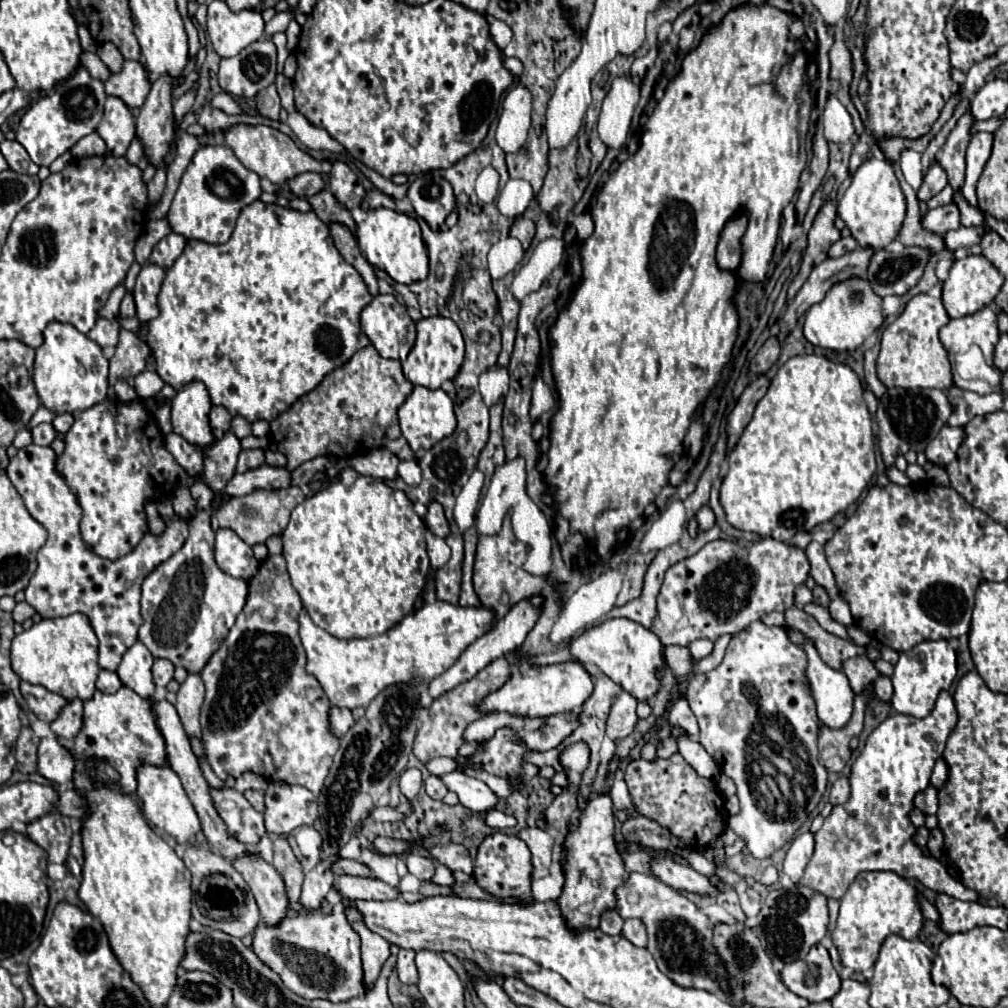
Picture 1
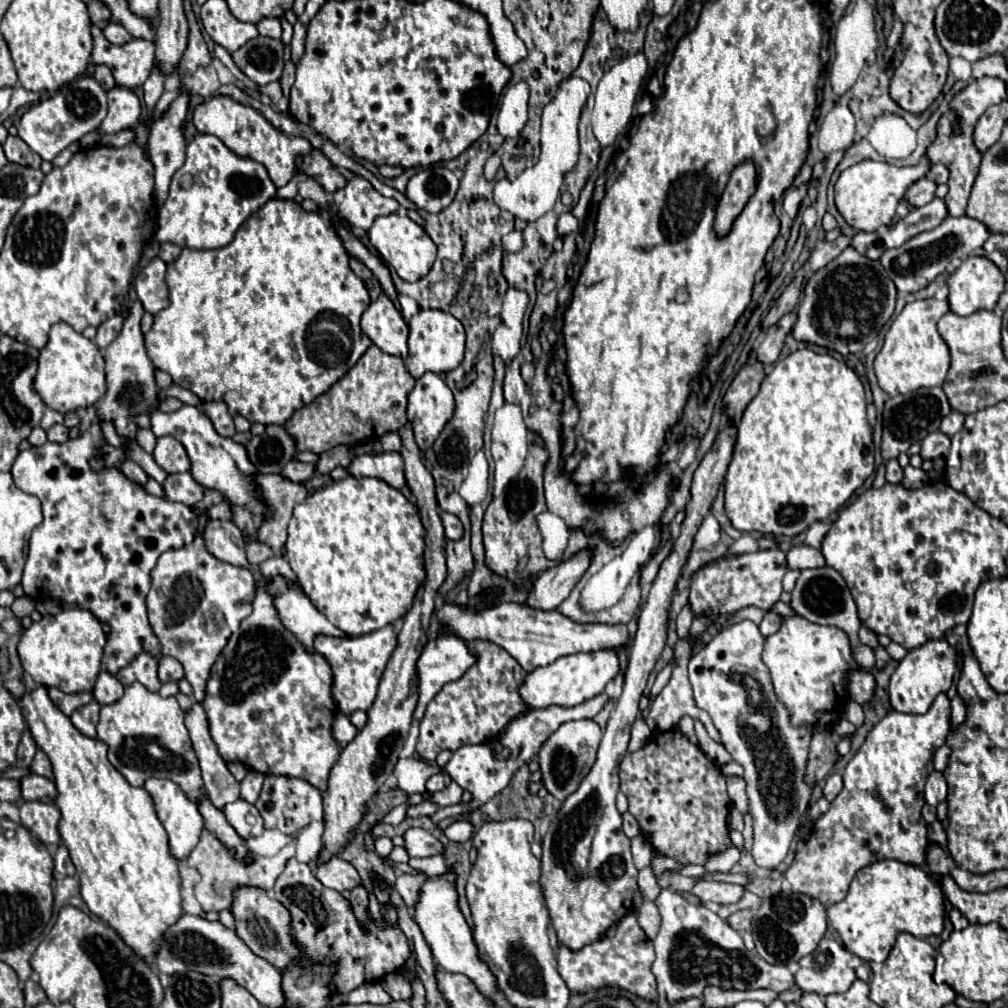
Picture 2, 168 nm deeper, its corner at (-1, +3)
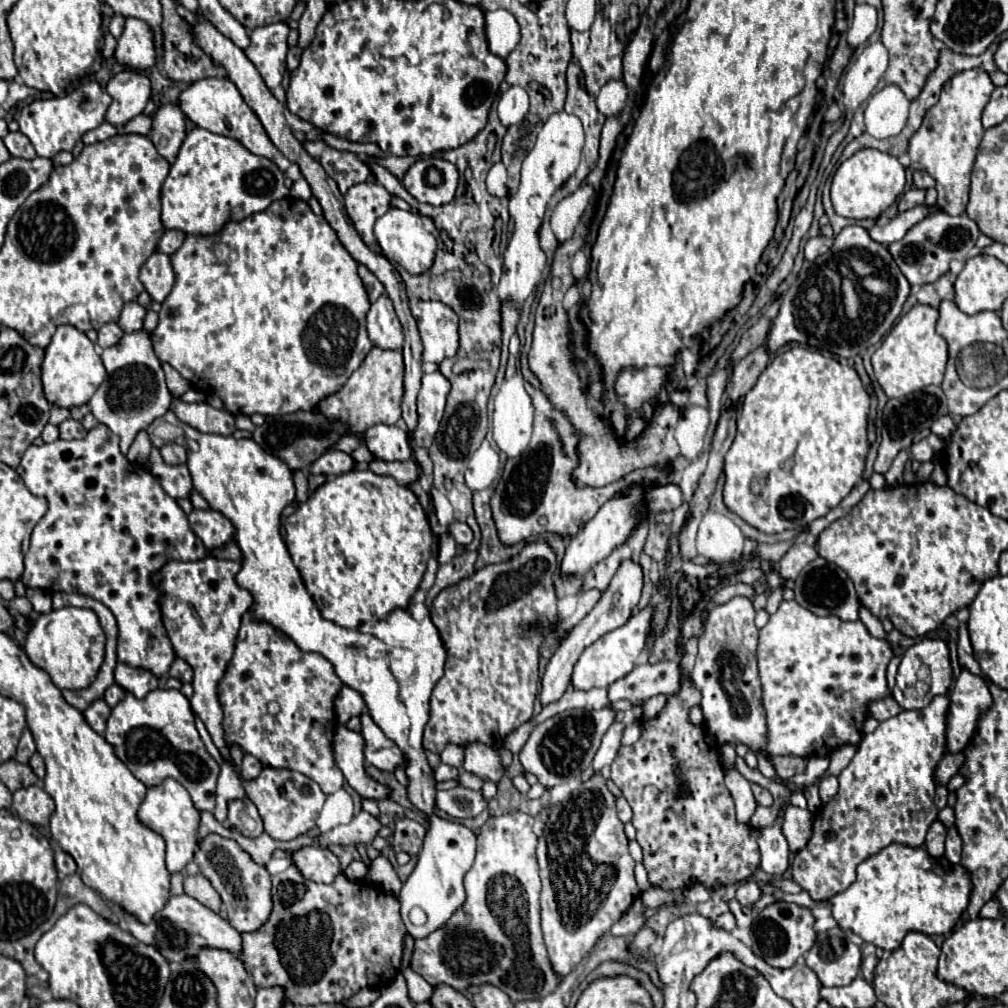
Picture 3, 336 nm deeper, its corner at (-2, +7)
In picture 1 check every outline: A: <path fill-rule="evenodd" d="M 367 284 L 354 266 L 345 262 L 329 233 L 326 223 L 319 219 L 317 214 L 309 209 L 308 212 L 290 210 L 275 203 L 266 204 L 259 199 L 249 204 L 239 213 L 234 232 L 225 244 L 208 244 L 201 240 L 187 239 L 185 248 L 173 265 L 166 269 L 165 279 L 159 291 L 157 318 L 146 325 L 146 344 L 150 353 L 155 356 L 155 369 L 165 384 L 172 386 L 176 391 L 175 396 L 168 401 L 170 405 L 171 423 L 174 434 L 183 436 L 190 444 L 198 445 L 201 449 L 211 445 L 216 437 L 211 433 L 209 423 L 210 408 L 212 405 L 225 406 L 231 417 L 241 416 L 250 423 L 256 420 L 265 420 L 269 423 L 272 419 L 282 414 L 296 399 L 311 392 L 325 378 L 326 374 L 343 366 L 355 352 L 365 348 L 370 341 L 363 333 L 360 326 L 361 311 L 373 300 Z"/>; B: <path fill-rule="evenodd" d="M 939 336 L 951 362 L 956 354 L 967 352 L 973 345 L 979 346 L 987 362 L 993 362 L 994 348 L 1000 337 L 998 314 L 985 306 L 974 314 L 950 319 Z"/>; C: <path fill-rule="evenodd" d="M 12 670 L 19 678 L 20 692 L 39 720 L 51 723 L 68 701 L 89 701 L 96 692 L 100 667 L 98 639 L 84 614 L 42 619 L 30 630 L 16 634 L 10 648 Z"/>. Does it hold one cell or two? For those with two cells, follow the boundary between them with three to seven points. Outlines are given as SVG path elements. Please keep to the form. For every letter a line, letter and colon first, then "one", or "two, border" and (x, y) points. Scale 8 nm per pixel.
A: two, border (175, 390), (185, 382), (197, 378), (204, 385), (211, 405)
B: one
C: two, border (22, 681), (42, 685), (50, 691), (59, 693), (68, 700)

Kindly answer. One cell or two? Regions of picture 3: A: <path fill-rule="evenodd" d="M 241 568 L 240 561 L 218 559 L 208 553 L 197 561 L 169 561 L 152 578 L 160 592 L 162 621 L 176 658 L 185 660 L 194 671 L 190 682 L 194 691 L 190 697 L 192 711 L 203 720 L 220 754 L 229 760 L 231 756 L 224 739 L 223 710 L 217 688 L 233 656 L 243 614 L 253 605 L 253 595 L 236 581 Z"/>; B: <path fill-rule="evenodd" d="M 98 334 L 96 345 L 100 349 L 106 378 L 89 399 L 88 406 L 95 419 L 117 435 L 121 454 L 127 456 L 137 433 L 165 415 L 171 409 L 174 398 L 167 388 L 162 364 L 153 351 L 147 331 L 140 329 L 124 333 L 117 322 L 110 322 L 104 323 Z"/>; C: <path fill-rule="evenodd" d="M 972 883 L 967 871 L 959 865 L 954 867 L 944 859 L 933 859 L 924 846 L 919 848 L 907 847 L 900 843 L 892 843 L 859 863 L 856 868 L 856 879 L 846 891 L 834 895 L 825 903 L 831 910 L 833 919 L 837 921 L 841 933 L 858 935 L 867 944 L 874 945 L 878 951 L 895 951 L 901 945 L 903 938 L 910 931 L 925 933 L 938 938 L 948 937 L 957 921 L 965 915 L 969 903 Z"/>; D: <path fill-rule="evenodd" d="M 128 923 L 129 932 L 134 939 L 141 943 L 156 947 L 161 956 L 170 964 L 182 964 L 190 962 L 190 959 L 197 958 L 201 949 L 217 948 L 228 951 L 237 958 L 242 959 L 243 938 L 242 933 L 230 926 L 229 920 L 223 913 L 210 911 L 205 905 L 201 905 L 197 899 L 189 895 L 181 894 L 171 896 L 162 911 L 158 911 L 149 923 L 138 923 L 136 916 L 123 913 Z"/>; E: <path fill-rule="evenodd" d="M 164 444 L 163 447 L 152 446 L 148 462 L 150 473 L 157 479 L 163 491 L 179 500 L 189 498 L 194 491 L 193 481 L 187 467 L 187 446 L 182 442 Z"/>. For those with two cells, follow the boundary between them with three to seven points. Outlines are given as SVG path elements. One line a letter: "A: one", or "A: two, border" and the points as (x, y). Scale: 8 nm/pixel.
A: one
B: two, border (124, 333), (114, 344), (100, 349)
C: one
D: one
E: two, border (160, 448), (158, 451), (164, 462), (169, 464), (185, 464)

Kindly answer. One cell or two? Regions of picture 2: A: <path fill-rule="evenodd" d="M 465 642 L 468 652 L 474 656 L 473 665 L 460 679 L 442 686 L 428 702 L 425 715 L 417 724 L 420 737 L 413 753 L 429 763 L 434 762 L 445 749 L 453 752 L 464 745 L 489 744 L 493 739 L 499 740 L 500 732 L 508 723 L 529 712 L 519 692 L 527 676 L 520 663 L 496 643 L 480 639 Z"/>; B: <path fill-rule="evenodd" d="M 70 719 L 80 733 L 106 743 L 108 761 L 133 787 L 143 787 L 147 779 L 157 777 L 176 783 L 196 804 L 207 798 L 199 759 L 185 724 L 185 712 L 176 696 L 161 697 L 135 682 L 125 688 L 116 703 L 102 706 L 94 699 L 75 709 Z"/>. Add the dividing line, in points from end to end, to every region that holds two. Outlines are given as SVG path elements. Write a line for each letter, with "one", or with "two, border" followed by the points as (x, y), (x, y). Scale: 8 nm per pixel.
A: one
B: two, border (103, 706), (99, 711), (96, 725), (97, 737)

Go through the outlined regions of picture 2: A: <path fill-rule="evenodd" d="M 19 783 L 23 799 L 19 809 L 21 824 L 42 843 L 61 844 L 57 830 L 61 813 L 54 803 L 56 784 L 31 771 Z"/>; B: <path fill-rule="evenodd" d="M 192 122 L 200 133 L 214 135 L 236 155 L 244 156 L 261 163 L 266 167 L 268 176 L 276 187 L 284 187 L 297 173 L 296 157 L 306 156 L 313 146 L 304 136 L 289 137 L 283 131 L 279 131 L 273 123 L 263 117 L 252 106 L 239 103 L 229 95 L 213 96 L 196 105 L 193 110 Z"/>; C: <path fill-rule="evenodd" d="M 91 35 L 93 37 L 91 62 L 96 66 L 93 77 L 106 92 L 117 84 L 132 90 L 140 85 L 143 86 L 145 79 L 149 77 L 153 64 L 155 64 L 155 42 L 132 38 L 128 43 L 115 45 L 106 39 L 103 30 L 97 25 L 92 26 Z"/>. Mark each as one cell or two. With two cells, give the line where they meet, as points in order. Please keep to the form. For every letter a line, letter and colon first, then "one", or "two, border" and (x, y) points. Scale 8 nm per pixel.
A: two, border (23, 800), (41, 800), (53, 803)
B: one
C: two, border (95, 65), (103, 64), (111, 72), (113, 79), (117, 83)

